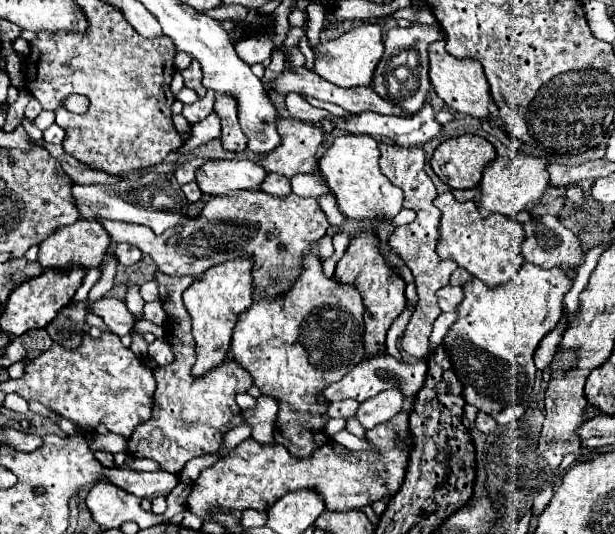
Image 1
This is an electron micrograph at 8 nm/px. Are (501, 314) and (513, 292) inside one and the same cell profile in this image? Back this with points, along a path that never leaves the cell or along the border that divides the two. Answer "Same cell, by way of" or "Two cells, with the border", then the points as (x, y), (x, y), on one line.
Same cell, by way of (512, 304)

